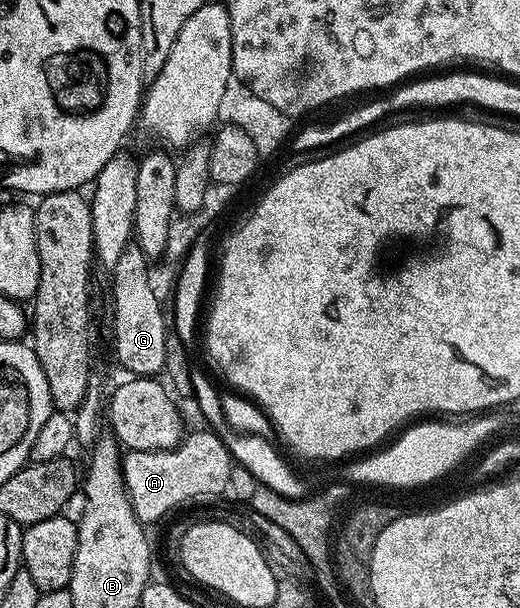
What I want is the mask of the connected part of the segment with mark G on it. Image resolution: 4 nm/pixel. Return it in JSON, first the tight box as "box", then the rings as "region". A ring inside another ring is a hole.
{"box":[110,246,170,378],"region":[[[129,246],[122,250],[122,254],[118,257],[118,266],[114,266],[114,270],[110,273],[112,280],[112,336],[116,339],[116,360],[122,367],[136,378],[152,378],[157,374],[163,373],[164,363],[166,362],[166,338],[170,333],[169,326],[163,320],[163,310],[161,308],[161,297],[156,297],[156,288],[152,285],[152,276],[148,273],[149,257],[142,254],[142,250],[135,246]]]}

